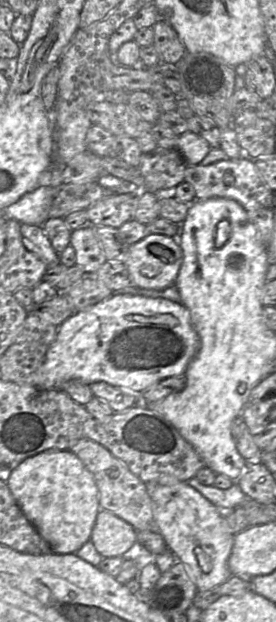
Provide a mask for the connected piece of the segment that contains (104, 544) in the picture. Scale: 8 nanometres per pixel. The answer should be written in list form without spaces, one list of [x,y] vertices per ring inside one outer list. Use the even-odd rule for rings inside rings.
[[[100,510],[90,540],[105,557],[123,556],[138,542],[132,525],[115,514]]]

